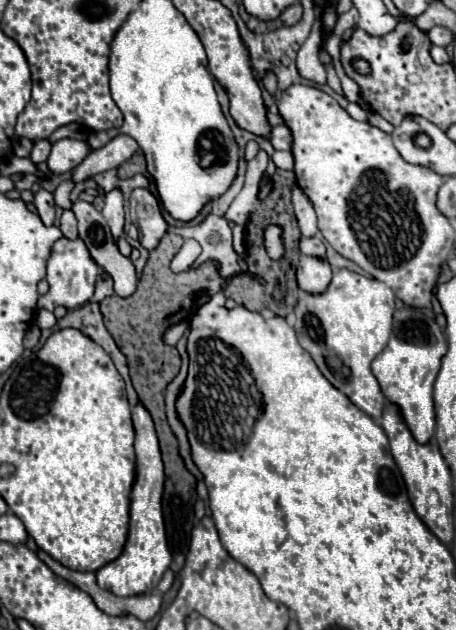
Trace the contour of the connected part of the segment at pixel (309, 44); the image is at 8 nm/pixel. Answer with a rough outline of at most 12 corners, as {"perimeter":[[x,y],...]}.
{"perimeter":[[316,20],[298,50],[302,78],[324,86],[326,70],[318,60],[322,24]]}

